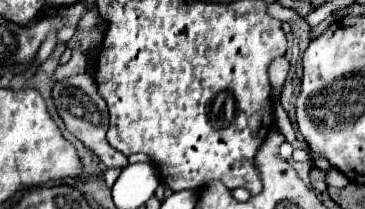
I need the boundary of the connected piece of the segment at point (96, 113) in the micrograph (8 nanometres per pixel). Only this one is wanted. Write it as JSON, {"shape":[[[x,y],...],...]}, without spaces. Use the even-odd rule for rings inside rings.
{"shape":[[[80,73],[80,75],[72,75],[68,79],[56,81],[54,89],[52,89],[52,97],[54,97],[54,105],[58,115],[62,117],[66,129],[84,143],[84,147],[88,147],[106,167],[116,167],[116,169],[124,169],[128,165],[128,157],[122,155],[120,151],[112,149],[106,141],[106,131],[108,131],[108,107],[106,101],[98,95],[96,91],[96,83],[92,79],[92,75],[88,73]]]}

